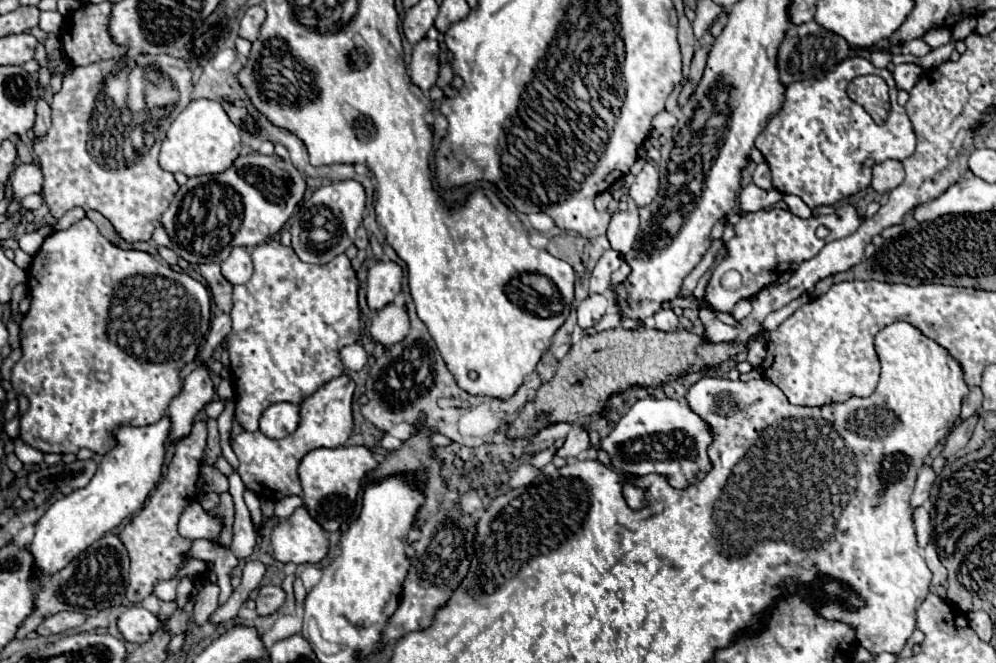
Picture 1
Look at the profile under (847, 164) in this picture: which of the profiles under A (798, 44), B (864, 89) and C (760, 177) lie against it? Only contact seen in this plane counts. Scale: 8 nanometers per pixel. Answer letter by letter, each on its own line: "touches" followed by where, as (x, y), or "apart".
A: touches (819, 77)
B: touches (862, 105)
C: touches (770, 172)

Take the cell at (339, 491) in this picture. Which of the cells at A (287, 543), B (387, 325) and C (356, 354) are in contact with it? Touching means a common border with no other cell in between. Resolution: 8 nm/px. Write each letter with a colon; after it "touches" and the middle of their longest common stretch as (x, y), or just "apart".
A: touches (314, 519)
B: apart
C: apart

